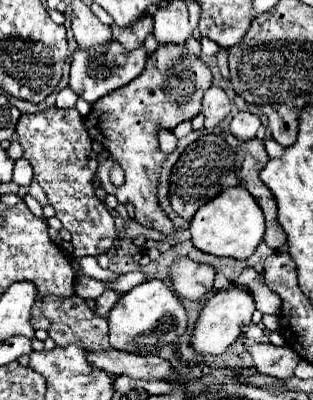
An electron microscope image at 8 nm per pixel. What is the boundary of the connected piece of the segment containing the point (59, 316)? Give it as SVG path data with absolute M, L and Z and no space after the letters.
M73 294L67 300L55 300L55 296L47 296L47 298L41 298L41 312L51 320L49 336L55 340L57 346L79 344L81 348L93 350L93 352L103 352L111 348L109 336L107 336L107 320L95 316L91 306L83 298Z

